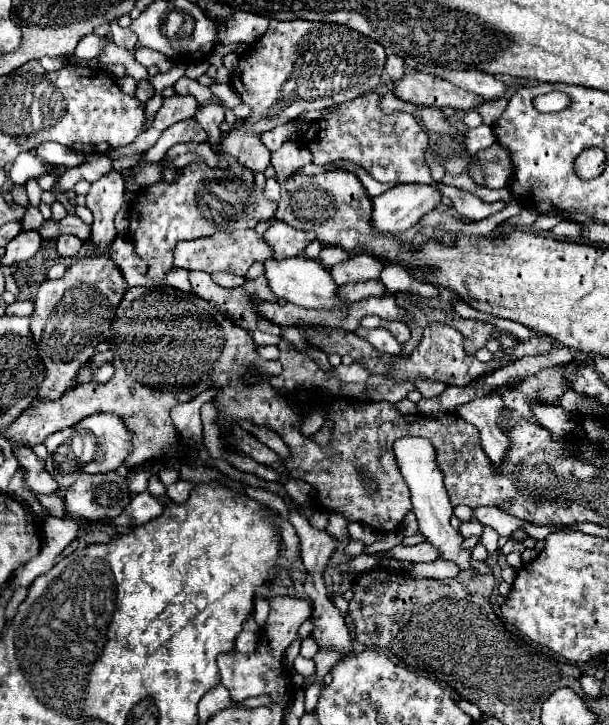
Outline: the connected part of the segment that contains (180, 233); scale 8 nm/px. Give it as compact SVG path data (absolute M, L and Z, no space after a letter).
M194 162L182 168L182 176L178 176L174 184L158 182L142 188L130 214L128 232L138 256L148 264L148 276L158 282L164 280L164 274L172 268L174 250L180 240L194 240L238 228L254 228L260 220L272 218L276 214L276 202L266 200L262 190L252 186L252 182L254 174L238 162L232 162L226 170Z

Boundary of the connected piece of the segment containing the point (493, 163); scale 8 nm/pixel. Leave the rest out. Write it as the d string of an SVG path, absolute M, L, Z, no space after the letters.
M492 144L472 158L470 178L484 188L504 188L512 176L512 160L510 154L500 148L500 144Z

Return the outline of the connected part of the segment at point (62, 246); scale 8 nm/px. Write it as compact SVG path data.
M72 234L70 236L60 236L56 240L56 250L58 250L60 256L76 256L80 252L82 244L84 242L78 236L72 236Z

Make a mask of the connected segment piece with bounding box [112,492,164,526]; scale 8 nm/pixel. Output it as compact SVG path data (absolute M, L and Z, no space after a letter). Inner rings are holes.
M142 492L142 494L136 494L132 498L130 506L126 506L122 516L114 518L112 524L116 524L116 526L140 526L140 524L154 520L162 512L164 512L164 504L158 502L150 492Z

